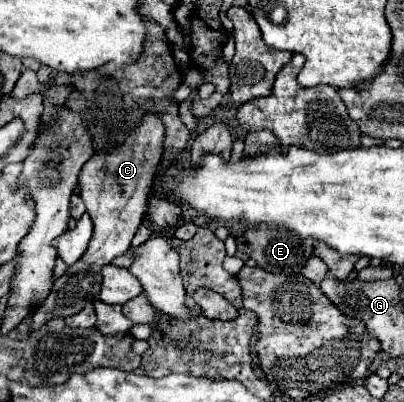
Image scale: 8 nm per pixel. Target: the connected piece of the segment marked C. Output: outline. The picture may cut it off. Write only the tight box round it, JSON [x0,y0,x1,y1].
[31,113,163,331]

